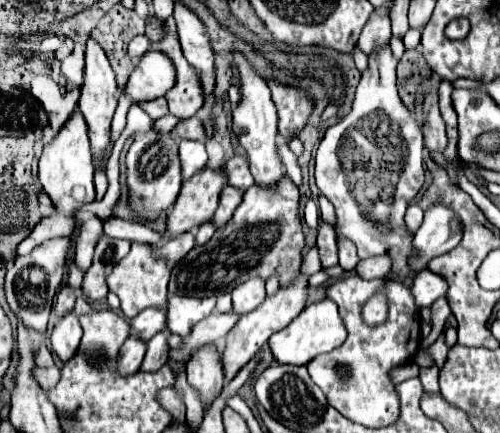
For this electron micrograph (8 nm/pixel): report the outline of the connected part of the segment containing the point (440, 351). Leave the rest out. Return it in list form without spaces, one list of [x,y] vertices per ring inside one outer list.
[[[441,333],[439,337],[437,337],[437,341],[435,343],[431,343],[429,347],[423,347],[423,351],[425,353],[429,353],[431,355],[431,359],[439,365],[439,369],[445,365],[445,359],[447,359],[447,351],[449,351],[449,347],[445,345],[445,333]]]

